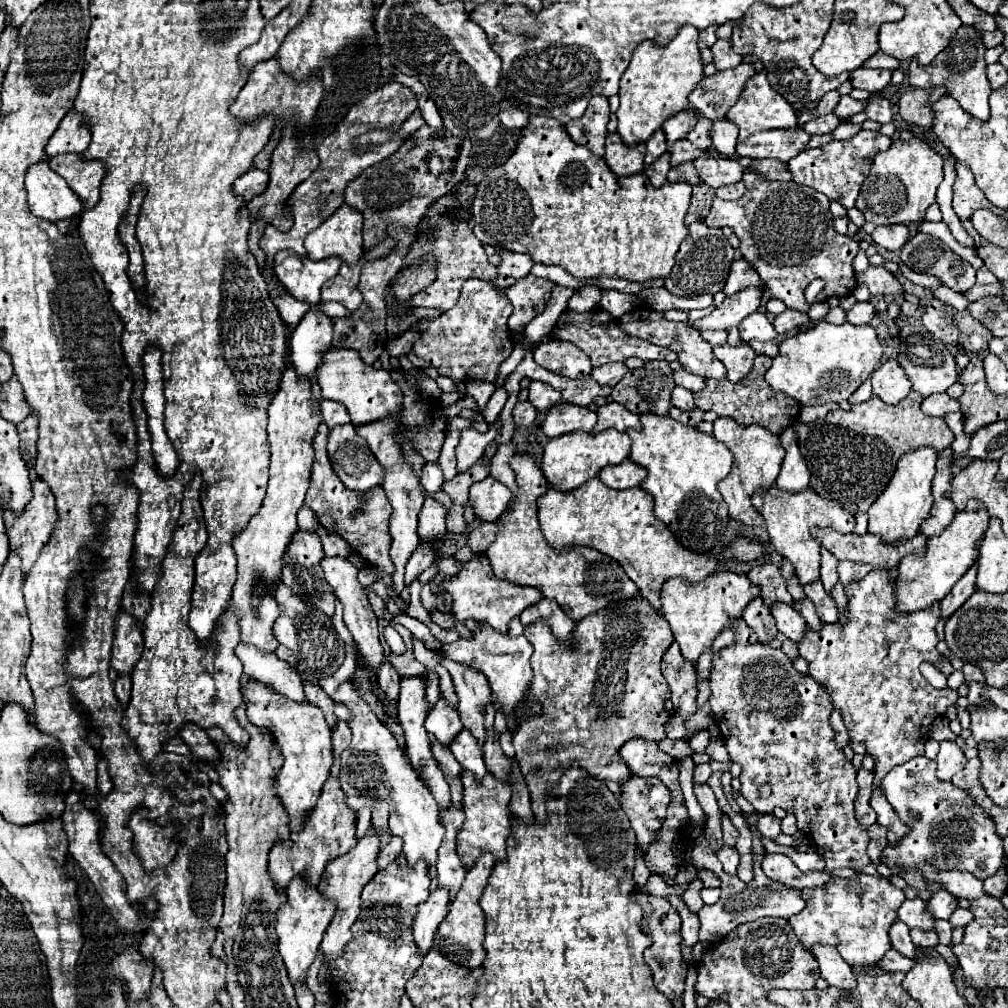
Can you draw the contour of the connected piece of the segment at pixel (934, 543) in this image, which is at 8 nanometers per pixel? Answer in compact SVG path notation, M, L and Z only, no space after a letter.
M969 499L969 509L957 511L953 521L941 531L941 535L929 537L925 555L907 555L899 563L897 577L897 609L903 613L919 611L929 607L933 601L939 601L949 593L949 589L965 575L965 571L977 561L979 545L985 537L989 513L985 505L977 499Z

